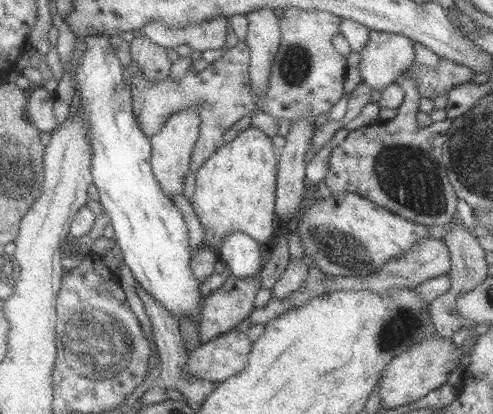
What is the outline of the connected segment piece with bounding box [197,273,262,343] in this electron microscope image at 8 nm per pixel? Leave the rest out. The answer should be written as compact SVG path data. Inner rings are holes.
M260 273L252 278L234 278L231 275L216 291L212 291L207 298L203 299L200 321L197 323L202 343L238 327L242 320L249 316L255 309L256 293L261 289L260 280L262 280Z

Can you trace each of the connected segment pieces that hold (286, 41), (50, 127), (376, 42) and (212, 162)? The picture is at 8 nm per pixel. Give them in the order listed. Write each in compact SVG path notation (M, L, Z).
M288 8L284 10L280 18L282 30L282 44L275 56L274 64L270 68L268 86L266 90L255 98L258 109L270 114L277 119L286 118L290 123L306 117L314 117L316 121L322 121L332 106L336 104L344 95L344 79L347 71L347 57L336 52L332 41L334 36L340 35L340 24L342 19L326 11L306 11L298 8Z
M37 86L29 91L29 114L32 124L40 132L52 133L58 127L54 117L55 91L48 91L44 86Z
M370 30L360 56L362 82L373 91L382 91L415 63L414 41L400 34Z
M254 126L242 130L236 139L222 145L195 173L196 188L191 200L205 230L204 245L217 250L225 234L240 231L251 236L266 248L274 242L274 215L277 172L279 158L276 158L272 139Z

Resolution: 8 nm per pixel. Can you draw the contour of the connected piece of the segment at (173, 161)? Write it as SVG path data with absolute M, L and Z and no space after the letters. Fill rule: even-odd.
M186 107L171 114L159 134L150 137L152 145L151 165L154 176L158 179L161 189L172 200L174 195L182 195L185 187L185 176L190 172L191 156L198 142L200 131L199 110Z

